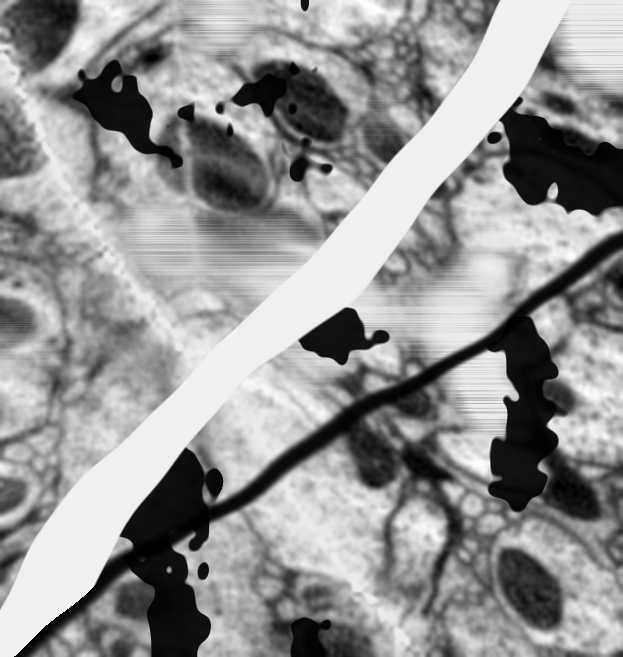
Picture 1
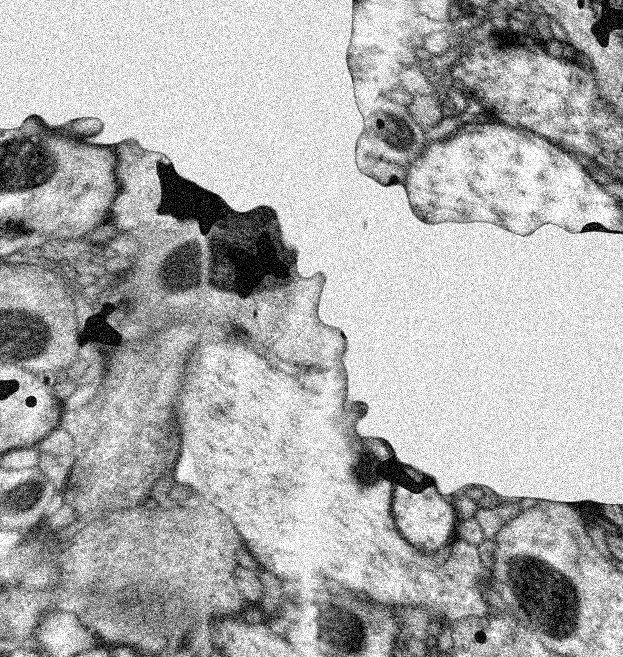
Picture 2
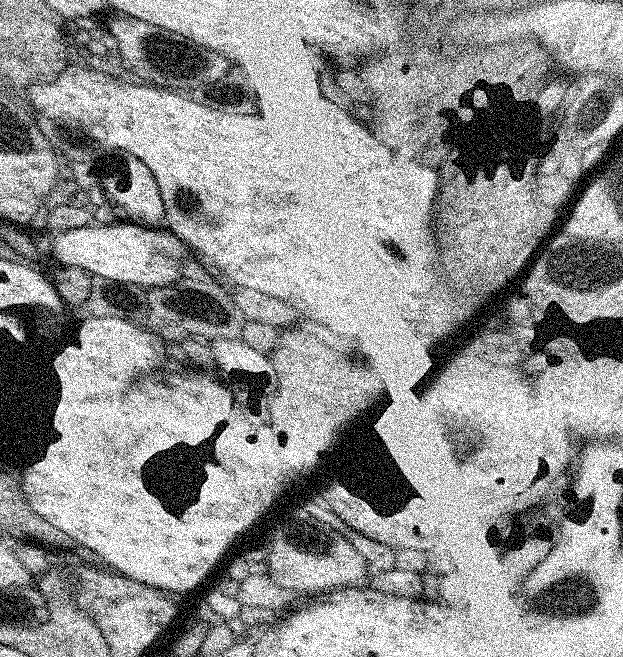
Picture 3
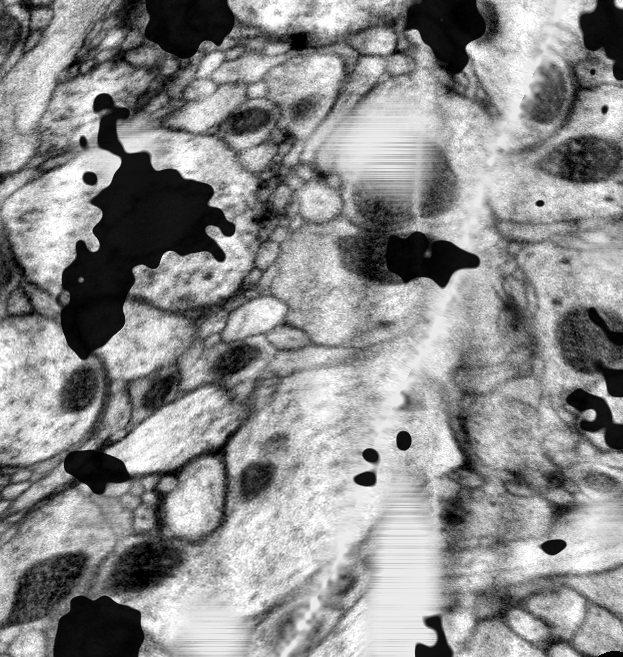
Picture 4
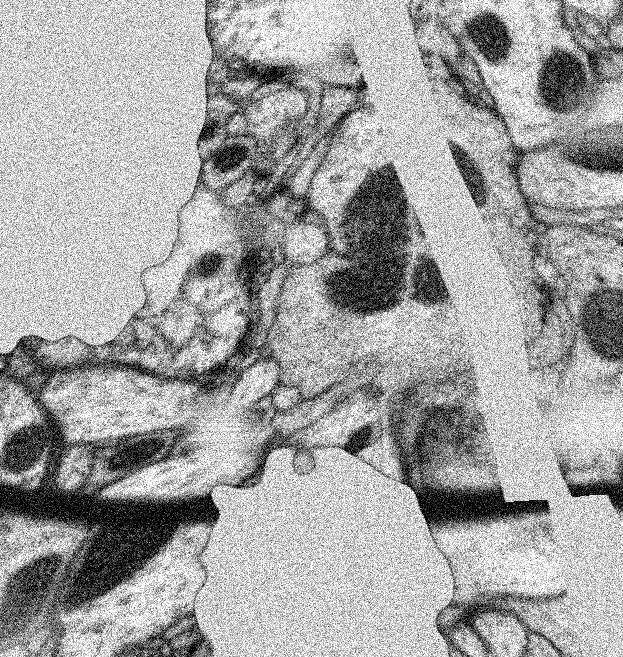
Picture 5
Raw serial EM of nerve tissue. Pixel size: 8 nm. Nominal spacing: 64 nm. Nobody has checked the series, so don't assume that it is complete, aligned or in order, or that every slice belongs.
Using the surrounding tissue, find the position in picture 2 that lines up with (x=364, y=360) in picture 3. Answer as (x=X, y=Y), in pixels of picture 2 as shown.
(x=237, y=334)

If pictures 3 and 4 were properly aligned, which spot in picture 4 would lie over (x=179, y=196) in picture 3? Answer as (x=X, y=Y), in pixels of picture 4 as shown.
(x=251, y=481)

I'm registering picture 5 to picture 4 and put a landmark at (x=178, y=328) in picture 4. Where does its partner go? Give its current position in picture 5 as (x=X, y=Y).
(x=177, y=396)

